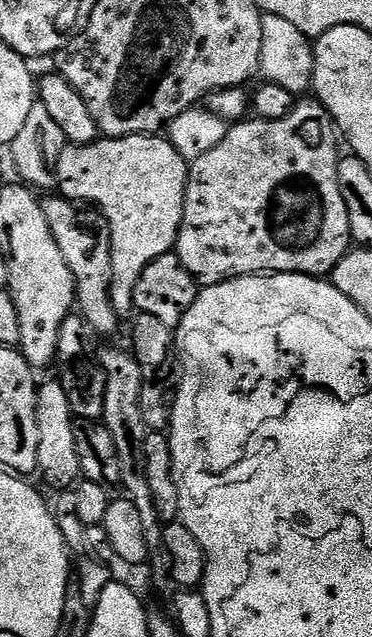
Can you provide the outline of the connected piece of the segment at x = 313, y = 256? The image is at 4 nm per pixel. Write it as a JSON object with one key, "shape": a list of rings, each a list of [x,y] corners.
{"shape":[[[309,99],[303,103],[295,104],[294,109],[284,117],[284,119],[276,119],[275,121],[260,121],[257,119],[243,119],[237,123],[231,124],[226,131],[224,143],[220,143],[212,151],[208,151],[208,155],[204,155],[201,159],[189,162],[188,172],[186,174],[186,194],[184,195],[184,215],[182,216],[182,226],[178,232],[178,244],[176,252],[180,263],[184,263],[184,267],[188,267],[188,271],[193,275],[199,286],[219,285],[225,281],[231,281],[237,277],[248,277],[251,275],[269,275],[271,273],[302,273],[306,277],[325,278],[327,275],[333,274],[336,263],[340,263],[340,259],[344,259],[344,255],[350,252],[352,248],[352,238],[350,236],[350,224],[348,223],[348,207],[344,207],[344,195],[340,195],[340,179],[338,178],[338,162],[340,160],[340,152],[338,153],[338,141],[340,145],[340,133],[336,128],[333,119],[330,118],[330,112],[319,105],[317,100]]]}

